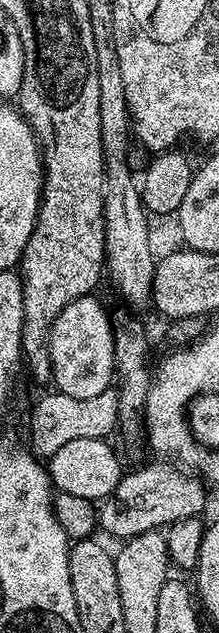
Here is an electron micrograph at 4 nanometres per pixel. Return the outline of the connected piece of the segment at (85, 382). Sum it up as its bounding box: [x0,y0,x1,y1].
[49,296,115,398]

